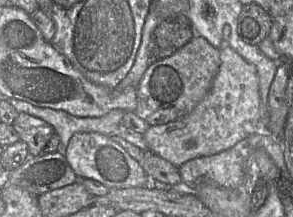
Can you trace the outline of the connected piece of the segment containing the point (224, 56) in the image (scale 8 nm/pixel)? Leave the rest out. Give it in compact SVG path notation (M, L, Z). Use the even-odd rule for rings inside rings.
M230 47L219 50L219 70L205 98L185 116L150 126L143 133L148 150L178 168L188 160L225 151L256 130L263 130L259 124L260 94L256 67Z

